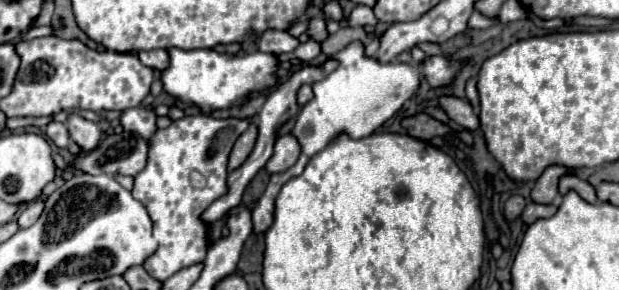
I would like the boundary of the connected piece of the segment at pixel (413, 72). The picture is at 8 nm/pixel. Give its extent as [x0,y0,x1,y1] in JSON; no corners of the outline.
[252,43,462,233]

